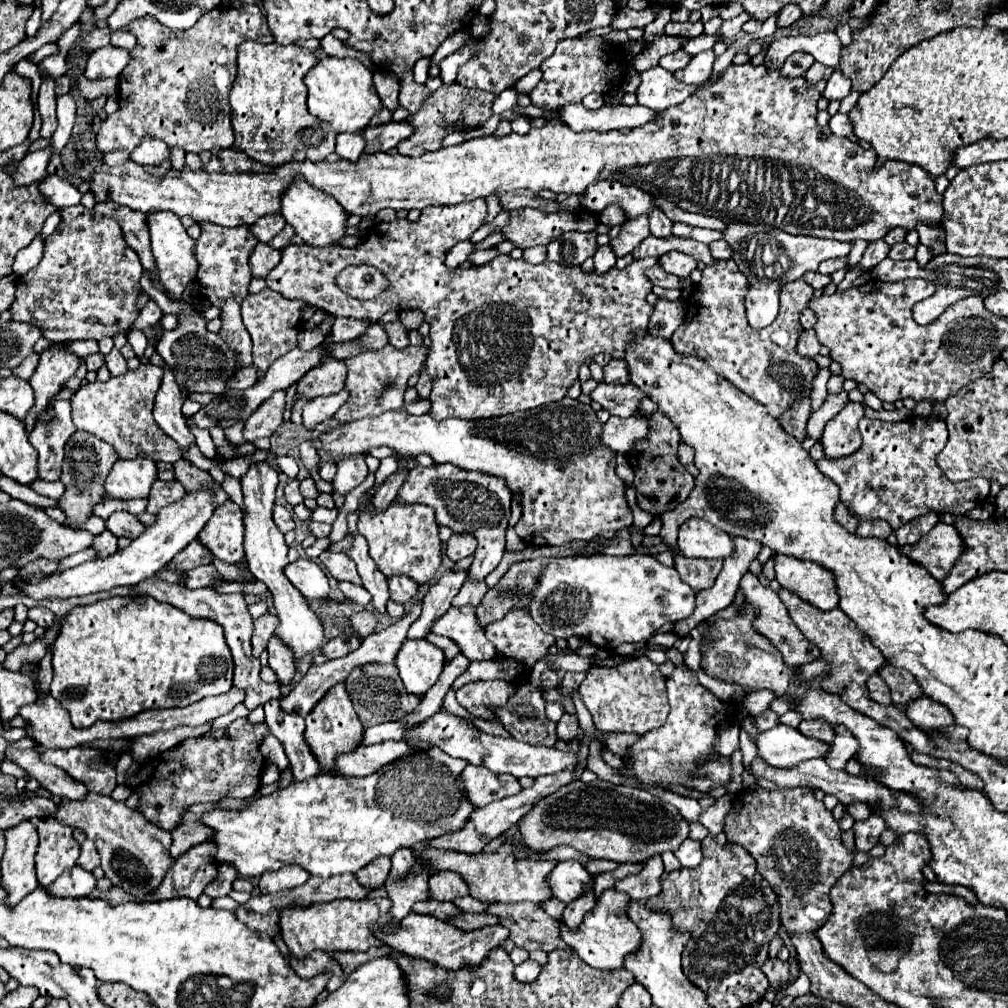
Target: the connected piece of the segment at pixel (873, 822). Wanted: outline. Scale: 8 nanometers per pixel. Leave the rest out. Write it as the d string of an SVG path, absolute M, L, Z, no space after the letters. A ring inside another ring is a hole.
M872 814L868 820L862 822L854 822L854 846L860 852L870 852L878 842L880 842L880 834L886 830L886 822L882 820L882 816Z

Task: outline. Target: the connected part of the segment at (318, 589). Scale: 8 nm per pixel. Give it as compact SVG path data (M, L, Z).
M298 558L286 566L284 574L308 600L326 600L330 594L330 584L324 570L312 560Z

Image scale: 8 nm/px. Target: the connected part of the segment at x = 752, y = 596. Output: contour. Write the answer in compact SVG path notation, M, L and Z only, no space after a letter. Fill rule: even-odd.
M746 572L740 580L740 590L744 594L744 602L750 604L758 612L758 616L752 622L754 630L758 630L759 634L765 636L780 651L787 666L802 666L818 658L818 648L810 640L806 640L804 634L794 626L794 622L790 620L790 614L786 612L786 606L782 604L780 596L772 588L762 586L754 574Z

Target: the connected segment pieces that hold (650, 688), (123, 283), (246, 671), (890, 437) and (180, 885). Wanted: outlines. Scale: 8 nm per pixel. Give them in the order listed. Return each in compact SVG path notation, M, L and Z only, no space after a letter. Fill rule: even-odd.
M646 656L634 660L624 660L618 666L596 666L592 668L578 688L578 694L586 708L590 710L596 728L600 732L634 732L644 734L666 722L668 698L666 698L666 678L658 672L658 664L650 662Z
M82 204L64 208L60 212L58 228L44 240L40 264L16 280L16 300L10 308L12 320L32 322L44 328L44 338L58 344L70 340L102 340L104 336L114 338L120 332L128 332L140 314L136 302L142 294L142 272L138 254L126 244L118 222L110 220L110 216L96 214Z
M150 576L150 580L142 580L142 584L132 586L132 590L136 594L144 594L144 596L152 596L158 602L168 602L180 610L184 610L190 616L196 618L208 618L218 622L220 626L224 626L224 636L226 636L226 644L232 650L232 658L234 658L234 684L238 688L246 690L246 700L244 706L248 710L254 710L258 706L264 706L270 700L278 700L280 694L280 684L268 684L260 680L258 672L260 672L260 660L252 656L252 644L250 644L250 636L252 636L252 616L246 608L244 596L242 594L218 594L212 588L198 588L198 590L190 590L184 584L170 584L166 580L160 580L158 576Z
M864 416L860 420L860 434L862 434L862 446L856 454L840 460L822 458L820 462L816 462L816 466L840 486L840 500L860 520L882 518L894 530L898 530L902 524L926 512L942 514L946 510L950 514L966 514L972 508L976 508L980 502L984 502L990 494L990 480L986 478L974 478L974 480L954 484L944 476L944 472L936 464L936 454L944 448L948 440L948 430L946 430L946 422L936 416L926 416L926 418L910 416L908 420L902 422L884 422L884 420L872 420Z
M206 840L204 844L198 844L178 856L158 886L158 892L146 900L166 900L178 896L198 900L204 888L218 876L218 864L210 864L210 852L214 852L214 844Z

